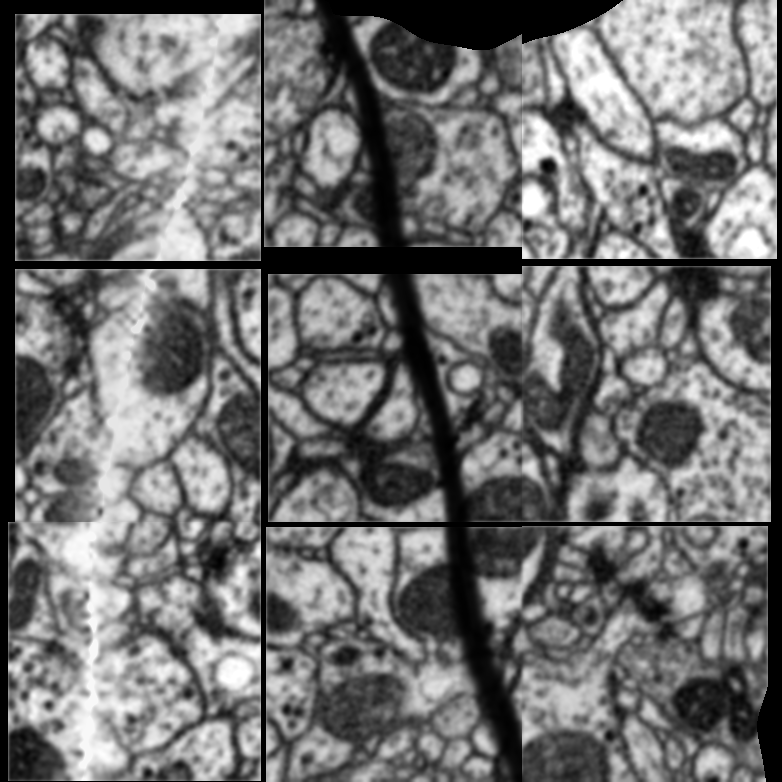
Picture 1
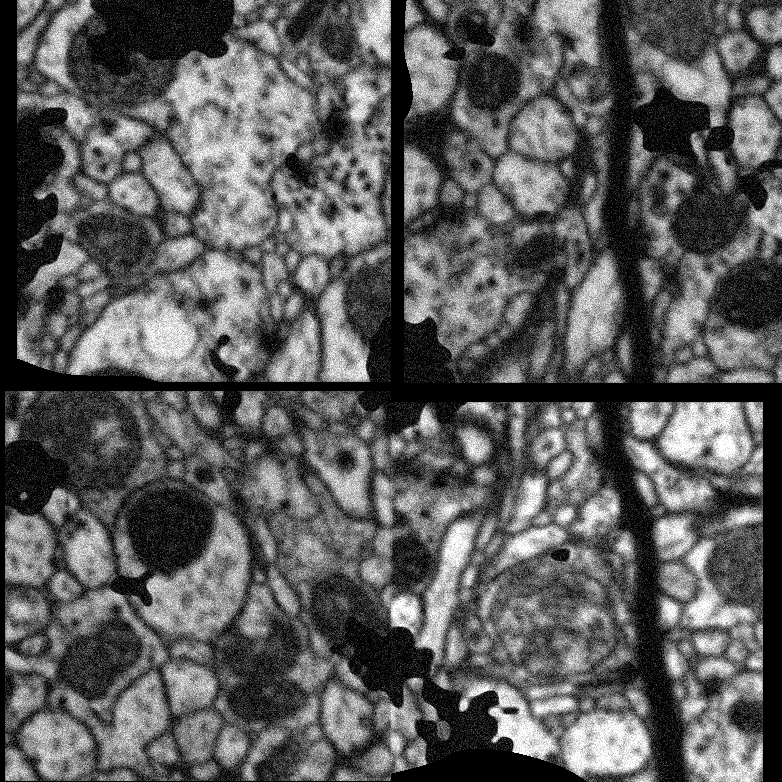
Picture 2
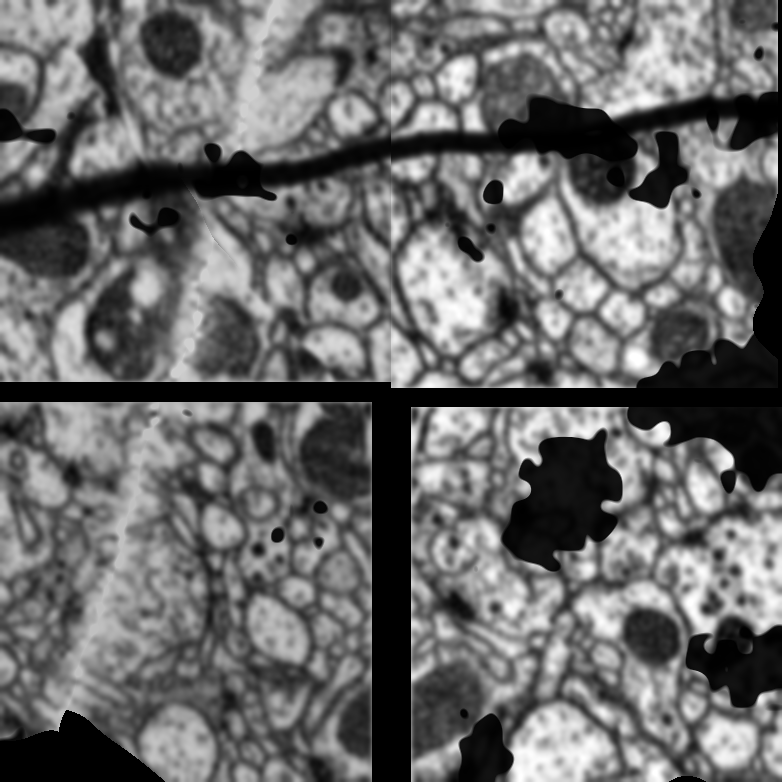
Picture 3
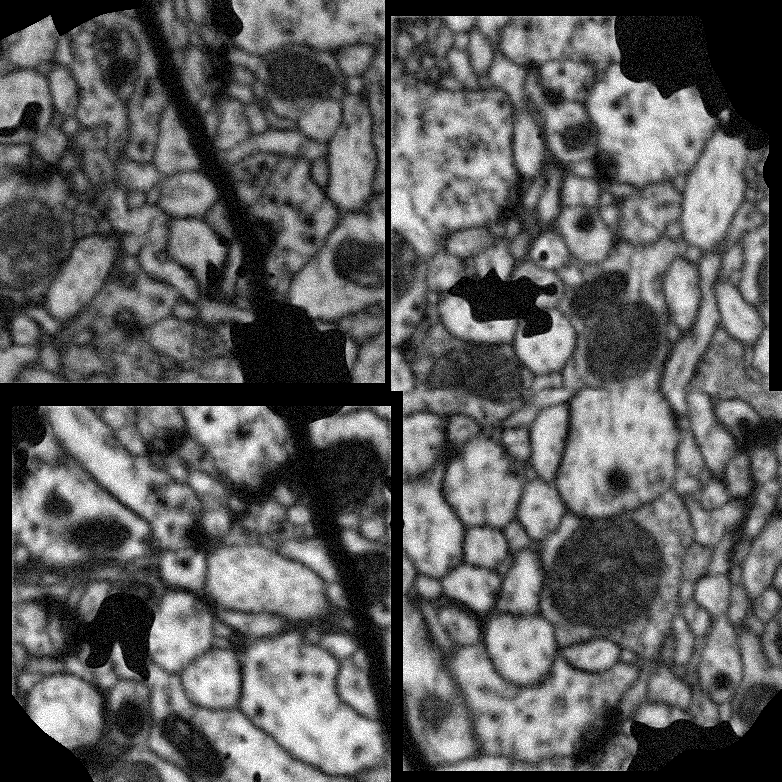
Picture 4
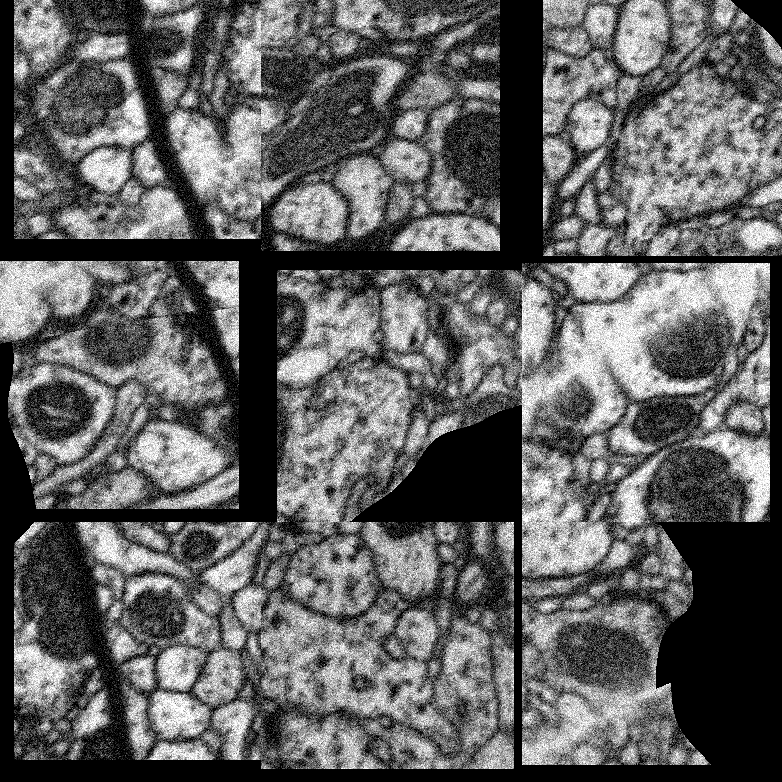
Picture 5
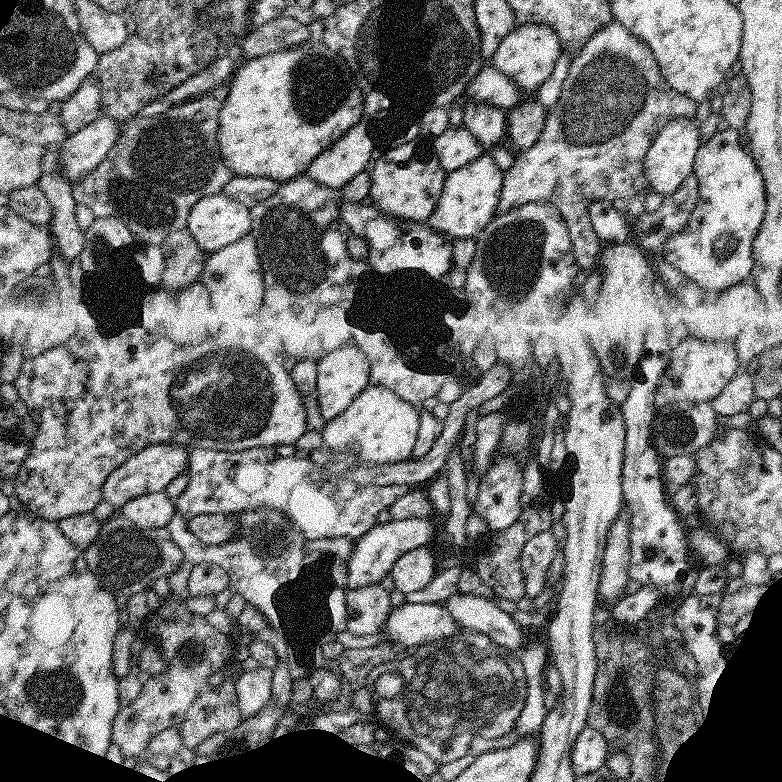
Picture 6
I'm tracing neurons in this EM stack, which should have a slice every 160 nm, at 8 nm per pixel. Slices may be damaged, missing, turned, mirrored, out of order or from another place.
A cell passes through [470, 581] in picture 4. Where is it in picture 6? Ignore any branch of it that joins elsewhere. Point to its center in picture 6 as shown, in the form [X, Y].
[487, 124]

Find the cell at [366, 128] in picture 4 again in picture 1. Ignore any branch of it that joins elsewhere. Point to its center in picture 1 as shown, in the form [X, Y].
[202, 758]

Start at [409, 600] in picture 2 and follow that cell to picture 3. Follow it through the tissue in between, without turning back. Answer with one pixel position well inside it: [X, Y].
[0, 667]

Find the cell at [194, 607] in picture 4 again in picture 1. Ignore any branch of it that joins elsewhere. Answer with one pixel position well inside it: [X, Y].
[633, 328]

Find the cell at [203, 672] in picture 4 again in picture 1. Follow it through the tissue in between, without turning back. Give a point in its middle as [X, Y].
[619, 277]

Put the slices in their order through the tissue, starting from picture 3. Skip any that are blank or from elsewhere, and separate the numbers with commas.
3, 5, 1, 2, 6, 4

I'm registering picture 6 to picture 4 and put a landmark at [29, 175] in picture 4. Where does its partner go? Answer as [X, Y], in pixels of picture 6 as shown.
[403, 729]

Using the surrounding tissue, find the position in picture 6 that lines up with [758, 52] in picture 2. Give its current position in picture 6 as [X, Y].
[500, 109]

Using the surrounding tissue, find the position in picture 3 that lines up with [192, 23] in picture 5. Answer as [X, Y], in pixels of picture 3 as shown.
[500, 246]

